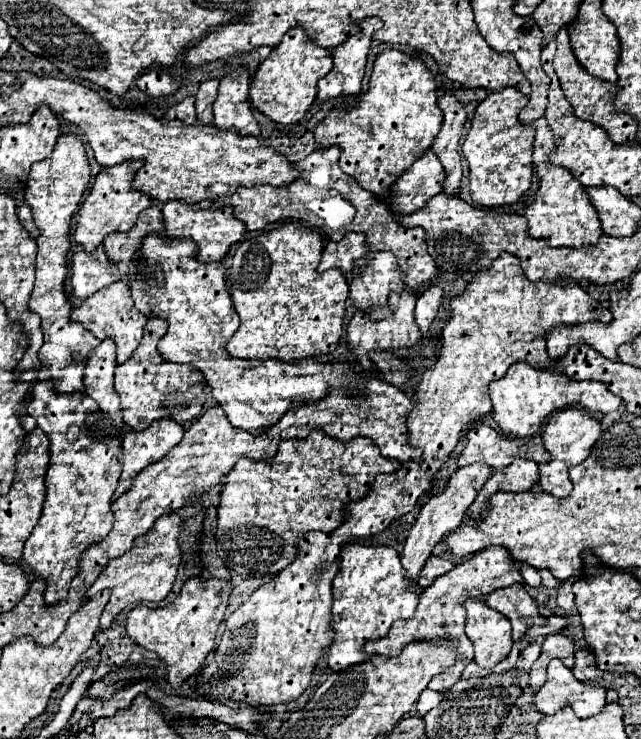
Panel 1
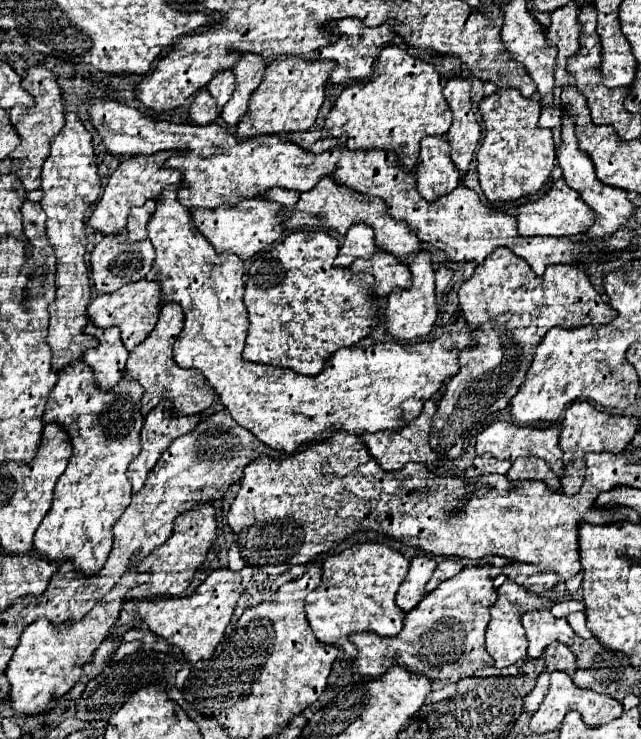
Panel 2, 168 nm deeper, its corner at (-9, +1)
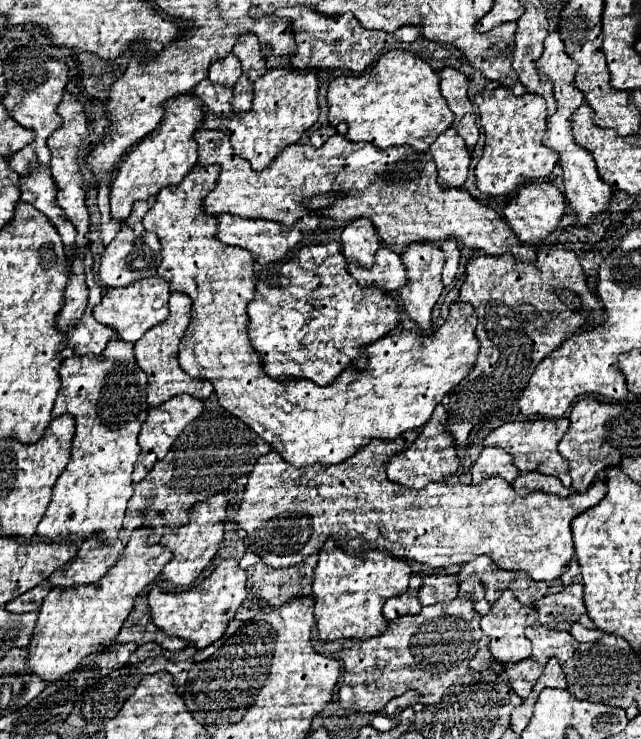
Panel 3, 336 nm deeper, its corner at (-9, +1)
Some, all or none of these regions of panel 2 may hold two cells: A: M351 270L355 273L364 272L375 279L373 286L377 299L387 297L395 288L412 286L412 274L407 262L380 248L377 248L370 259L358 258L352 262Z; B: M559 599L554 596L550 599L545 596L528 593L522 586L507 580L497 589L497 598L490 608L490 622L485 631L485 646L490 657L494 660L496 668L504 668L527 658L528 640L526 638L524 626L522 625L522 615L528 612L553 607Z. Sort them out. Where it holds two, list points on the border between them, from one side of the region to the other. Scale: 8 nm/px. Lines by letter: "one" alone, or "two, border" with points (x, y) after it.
A: one
B: one

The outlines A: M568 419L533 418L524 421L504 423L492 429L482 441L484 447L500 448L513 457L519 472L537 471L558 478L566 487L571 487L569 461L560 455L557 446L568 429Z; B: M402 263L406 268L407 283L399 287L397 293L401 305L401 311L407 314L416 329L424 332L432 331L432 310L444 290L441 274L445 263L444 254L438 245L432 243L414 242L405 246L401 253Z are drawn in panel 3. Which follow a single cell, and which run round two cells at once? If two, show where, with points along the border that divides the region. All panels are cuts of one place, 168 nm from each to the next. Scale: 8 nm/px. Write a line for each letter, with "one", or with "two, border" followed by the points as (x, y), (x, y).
A: one
B: one

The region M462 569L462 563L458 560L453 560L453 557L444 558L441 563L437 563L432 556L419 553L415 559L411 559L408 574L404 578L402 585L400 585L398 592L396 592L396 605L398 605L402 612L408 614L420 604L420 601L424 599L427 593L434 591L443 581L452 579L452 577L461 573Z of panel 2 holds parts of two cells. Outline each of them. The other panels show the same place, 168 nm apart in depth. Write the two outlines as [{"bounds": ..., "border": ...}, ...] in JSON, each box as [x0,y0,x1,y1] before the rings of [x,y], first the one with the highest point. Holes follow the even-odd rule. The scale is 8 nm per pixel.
[{"bounds":[395,553,437,614],"border":[[[423,553],[411,559],[408,574],[396,592],[395,602],[402,612],[408,614],[424,599],[427,594],[425,585],[432,577],[436,566],[437,562],[432,556]]]},{"bounds":[425,557,463,593],"border":[[[453,557],[447,559],[444,558],[441,563],[437,563],[436,569],[434,569],[434,573],[432,573],[432,577],[425,585],[427,593],[430,593],[434,591],[434,589],[438,588],[443,581],[452,579],[452,577],[461,573],[462,569],[463,565],[460,561],[453,560]]]}]

